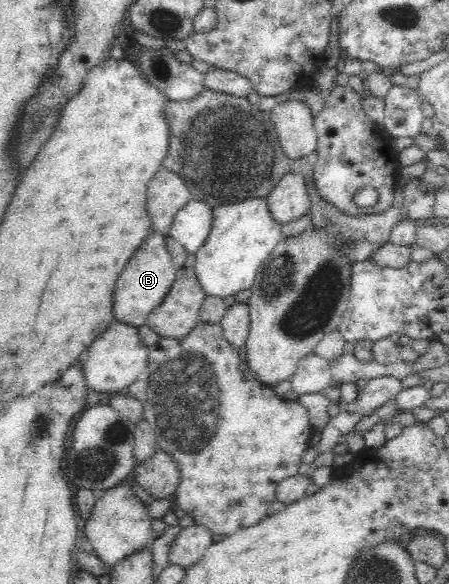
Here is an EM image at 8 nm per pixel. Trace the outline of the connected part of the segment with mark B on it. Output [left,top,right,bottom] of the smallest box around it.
[112,231,178,326]

